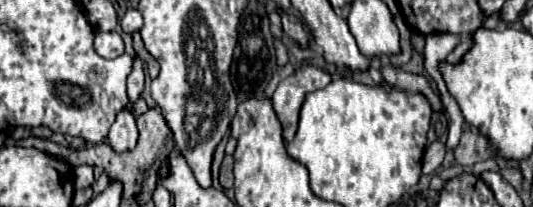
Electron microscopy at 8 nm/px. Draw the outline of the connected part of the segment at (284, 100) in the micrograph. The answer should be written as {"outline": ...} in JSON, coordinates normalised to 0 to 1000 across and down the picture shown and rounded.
{"outline":[[[576,319],[572,338],[553,338],[546,367],[538,367],[512,444],[512,531],[531,609],[531,676],[546,686],[557,647],[557,589],[561,589],[561,531],[568,502],[568,473],[576,454],[572,406],[602,406],[610,425],[621,396],[617,348],[595,319]]]}

